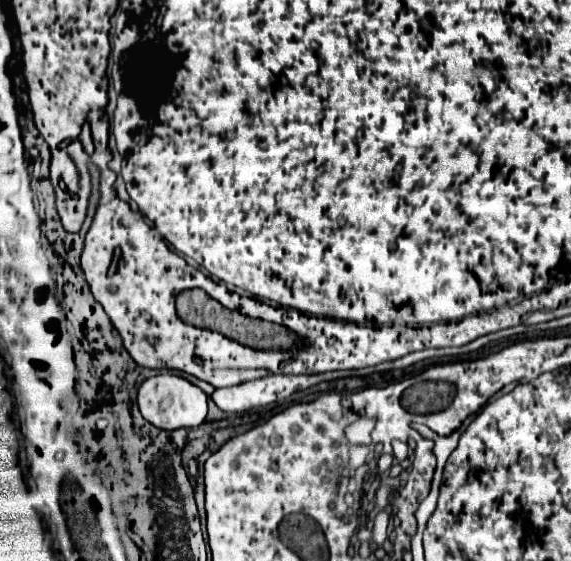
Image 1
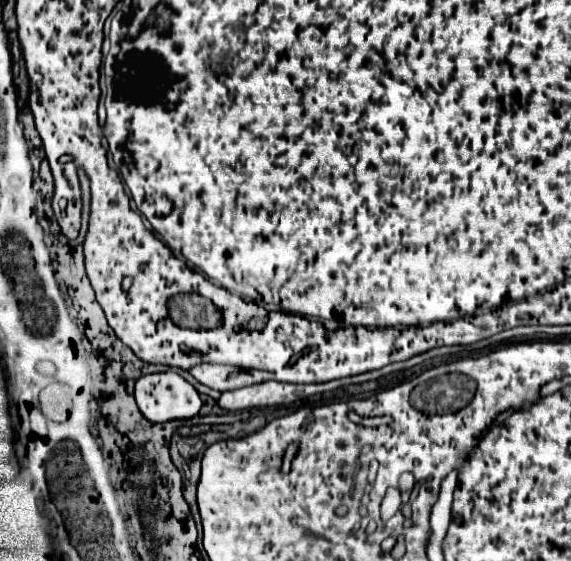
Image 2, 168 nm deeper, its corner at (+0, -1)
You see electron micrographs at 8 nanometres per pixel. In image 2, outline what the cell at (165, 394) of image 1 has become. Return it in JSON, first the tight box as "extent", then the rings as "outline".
{"extent":[135,371,203,423],"outline":[[[171,371],[143,375],[135,383],[135,399],[137,399],[139,411],[151,423],[167,423],[167,421],[175,421],[175,419],[191,419],[203,407],[203,401],[199,397],[197,389],[191,383],[187,383],[181,375],[171,373]]]}

